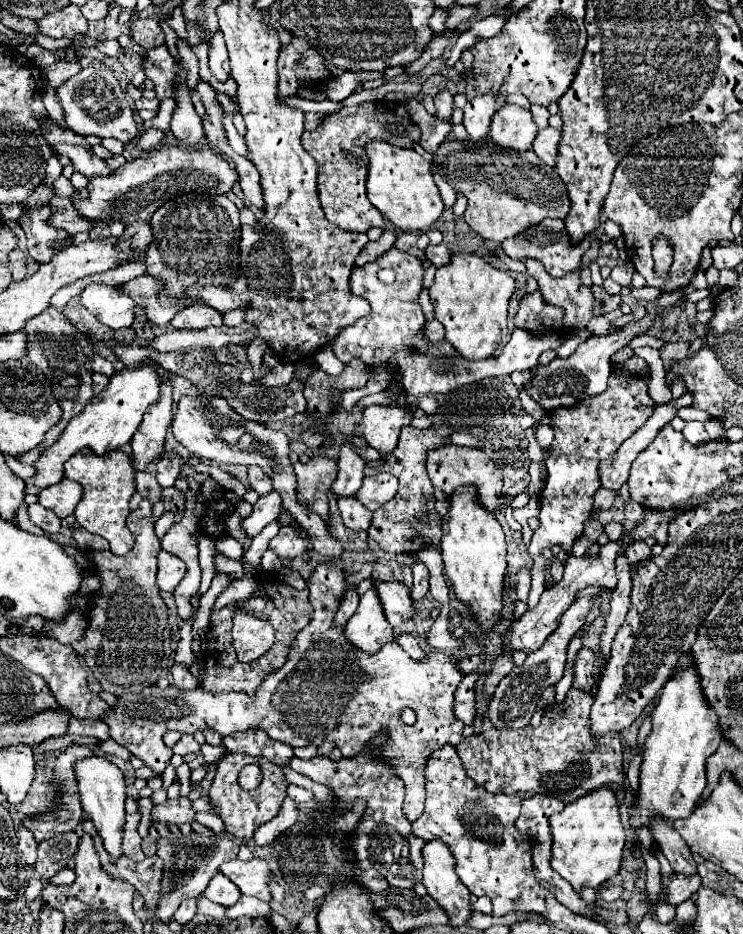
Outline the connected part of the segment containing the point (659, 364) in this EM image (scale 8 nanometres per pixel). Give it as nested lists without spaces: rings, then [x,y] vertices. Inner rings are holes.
[[[649,346],[634,349],[634,354],[645,359],[650,366],[649,395],[656,405],[669,403],[673,399],[671,390],[666,383],[663,362],[659,351]]]

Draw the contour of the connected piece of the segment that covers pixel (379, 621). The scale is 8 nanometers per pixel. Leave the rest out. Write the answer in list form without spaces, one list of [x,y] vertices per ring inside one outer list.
[[[369,589],[359,597],[359,607],[347,621],[345,635],[355,647],[367,653],[379,651],[387,641],[393,641],[393,627],[383,613],[383,605],[375,589]]]

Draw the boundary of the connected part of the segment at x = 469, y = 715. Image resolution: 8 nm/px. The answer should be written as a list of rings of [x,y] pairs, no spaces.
[[[469,673],[463,677],[463,683],[459,683],[459,691],[455,691],[455,715],[463,719],[465,725],[471,725],[477,715],[477,699],[475,699],[475,685],[479,675]]]

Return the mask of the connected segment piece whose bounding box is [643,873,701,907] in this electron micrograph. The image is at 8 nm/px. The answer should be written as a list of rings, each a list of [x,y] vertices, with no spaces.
[[[673,873],[671,875],[671,881],[667,885],[661,887],[661,893],[657,895],[655,901],[649,901],[649,899],[643,899],[645,907],[657,907],[661,903],[667,903],[667,905],[679,905],[683,903],[685,899],[689,899],[691,893],[695,893],[701,885],[701,879],[699,875],[683,875],[683,873]]]

